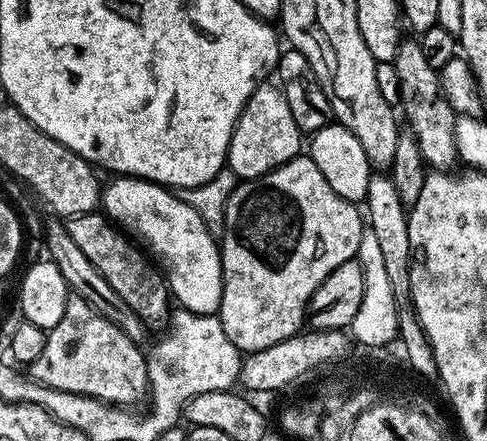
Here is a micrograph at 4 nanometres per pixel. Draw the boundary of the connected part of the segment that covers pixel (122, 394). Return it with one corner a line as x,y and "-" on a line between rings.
71,295
65,303
61,323
47,330
41,359
29,366
32,382
62,392
95,397
110,406
135,407
148,396
146,356
133,339
90,306
85,299

